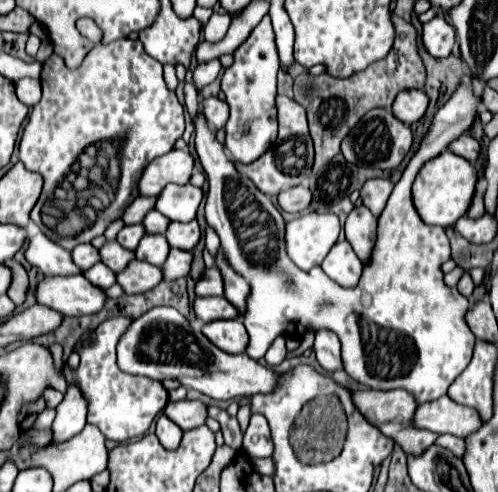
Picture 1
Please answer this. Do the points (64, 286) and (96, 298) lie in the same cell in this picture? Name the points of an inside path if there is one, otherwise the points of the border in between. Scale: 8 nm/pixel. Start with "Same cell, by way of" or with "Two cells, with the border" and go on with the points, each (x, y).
Same cell, by way of (80, 293)

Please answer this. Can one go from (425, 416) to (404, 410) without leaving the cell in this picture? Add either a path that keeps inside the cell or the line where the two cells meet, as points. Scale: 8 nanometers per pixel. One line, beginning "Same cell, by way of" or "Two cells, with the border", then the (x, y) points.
Two cells, with the border (419, 404), (419, 407), (416, 409), (414, 417), (415, 426), (419, 427), (420, 429), (431, 431), (432, 433), (437, 433), (439, 436)

